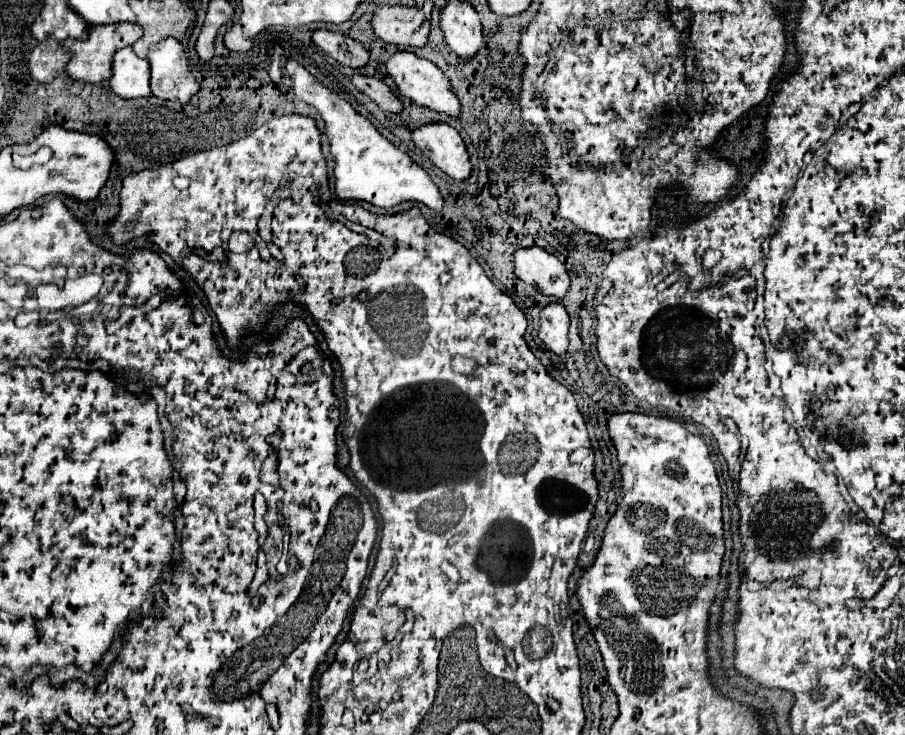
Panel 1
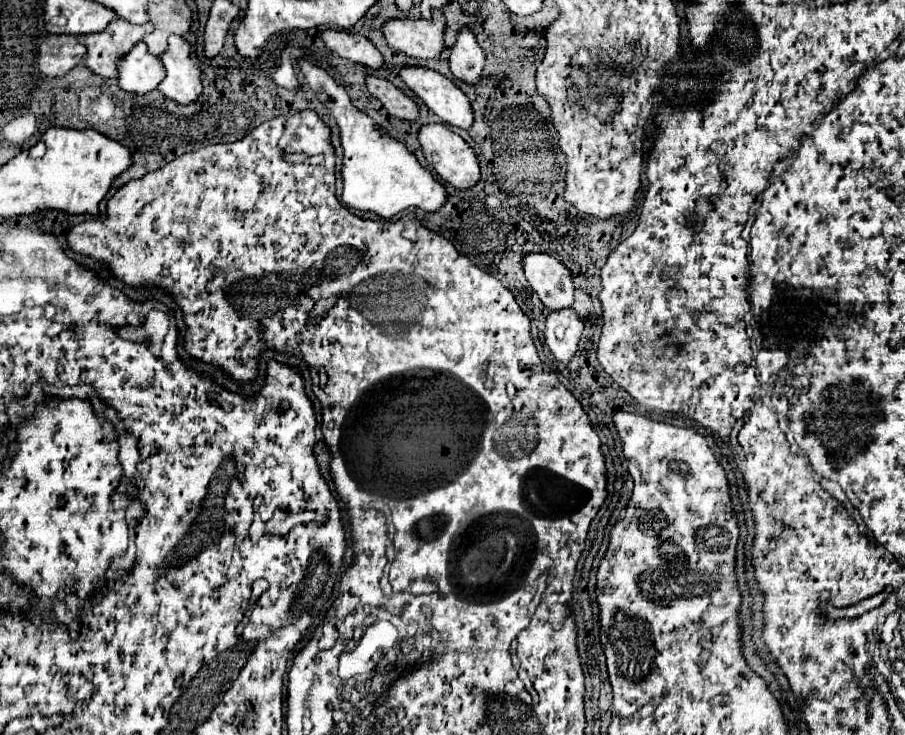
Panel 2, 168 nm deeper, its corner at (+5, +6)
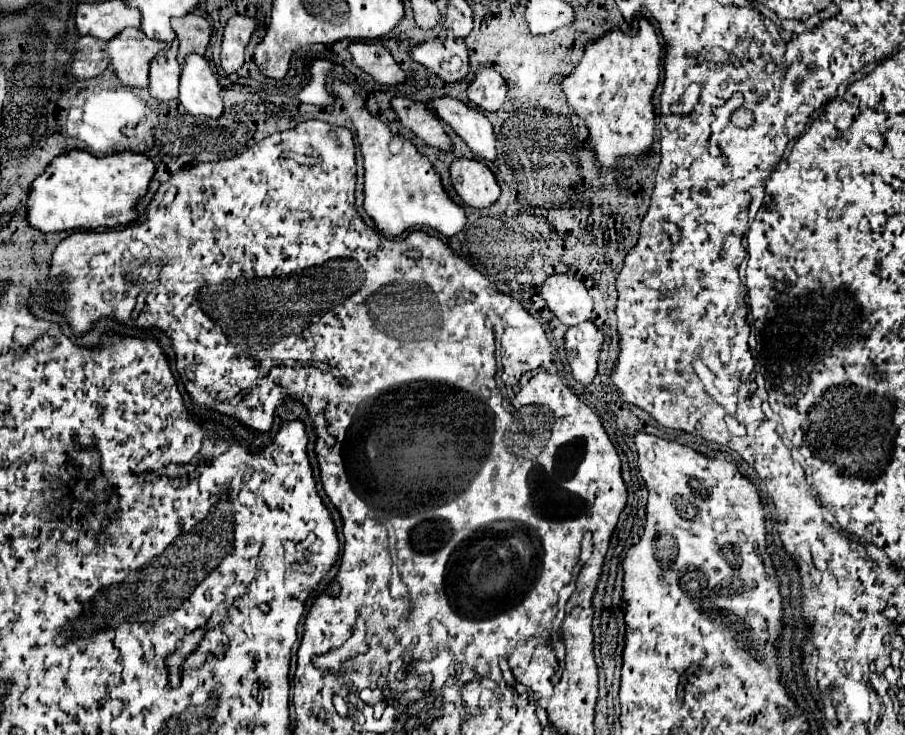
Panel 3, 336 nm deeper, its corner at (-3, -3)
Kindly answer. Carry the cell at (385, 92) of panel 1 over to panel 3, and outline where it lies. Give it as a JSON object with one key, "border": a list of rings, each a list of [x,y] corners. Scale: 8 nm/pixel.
{"border":[[[395,97],[391,101],[391,107],[395,109],[401,123],[409,131],[413,131],[419,139],[423,139],[427,145],[437,147],[441,151],[453,149],[453,141],[445,133],[441,121],[437,119],[437,115],[433,115],[429,107],[425,107],[425,103],[417,103],[405,97]]]}

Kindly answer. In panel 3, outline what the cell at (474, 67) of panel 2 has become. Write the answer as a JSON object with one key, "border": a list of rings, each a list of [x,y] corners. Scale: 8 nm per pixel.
{"border":[[[481,67],[471,85],[467,87],[469,99],[481,111],[499,111],[499,107],[505,101],[505,93],[507,93],[505,79],[487,67]]]}

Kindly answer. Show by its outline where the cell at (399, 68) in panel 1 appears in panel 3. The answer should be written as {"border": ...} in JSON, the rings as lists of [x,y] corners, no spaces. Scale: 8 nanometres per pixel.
{"border":[[[441,97],[433,103],[437,115],[453,127],[453,131],[469,145],[469,149],[479,159],[485,159],[489,163],[497,159],[495,133],[489,119],[483,113],[473,111],[471,107],[453,97]]]}

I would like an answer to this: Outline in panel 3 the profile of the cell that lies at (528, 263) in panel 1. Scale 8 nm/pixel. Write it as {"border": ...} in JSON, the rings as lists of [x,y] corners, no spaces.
{"border":[[[551,275],[543,283],[543,297],[549,309],[559,317],[559,321],[567,327],[579,325],[591,319],[593,299],[587,287],[569,275]]]}

